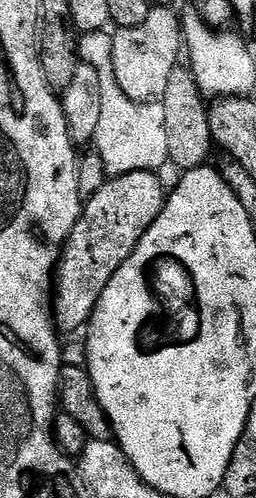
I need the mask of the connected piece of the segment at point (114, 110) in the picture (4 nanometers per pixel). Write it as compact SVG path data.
M111 33L84 34L79 39L78 49L80 61L90 64L90 68L94 68L98 72L98 80L102 80L102 116L94 139L94 149L102 156L102 164L106 164L108 175L129 174L139 170L163 171L163 166L169 165L168 149L166 148L166 112L163 101L135 102L130 100L130 96L126 96L126 92L122 92L122 88L118 88L118 80L114 76L114 64L112 63Z

